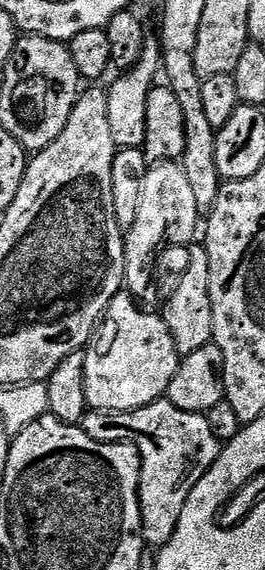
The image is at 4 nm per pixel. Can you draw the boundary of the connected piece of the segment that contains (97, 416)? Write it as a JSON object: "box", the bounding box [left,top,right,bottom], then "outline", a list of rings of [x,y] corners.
{"box":[81,399,225,547],"outline":[[[160,399],[140,409],[101,409],[88,412],[88,417],[81,421],[81,428],[98,441],[118,441],[120,443],[140,443],[148,441],[155,448],[155,457],[142,458],[143,472],[139,480],[139,502],[143,507],[143,528],[148,546],[162,547],[171,540],[177,531],[181,515],[191,498],[192,491],[201,483],[203,476],[217,463],[217,459],[225,448],[224,442],[215,431],[210,416],[201,413],[181,411],[174,403]]]}

